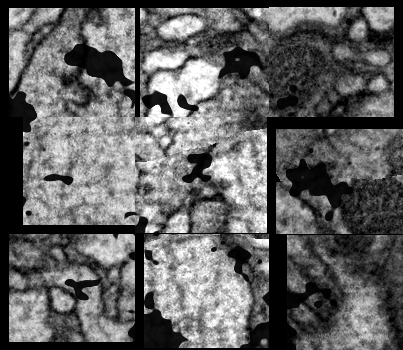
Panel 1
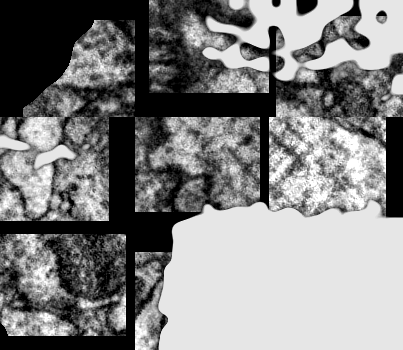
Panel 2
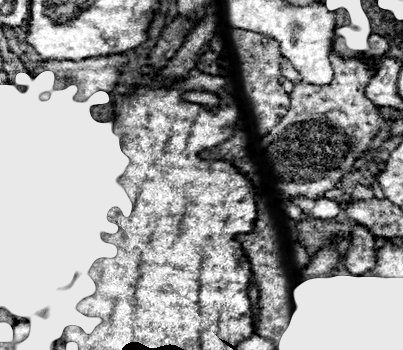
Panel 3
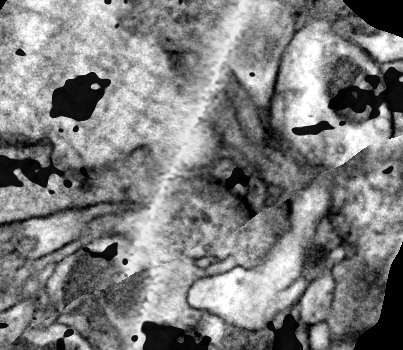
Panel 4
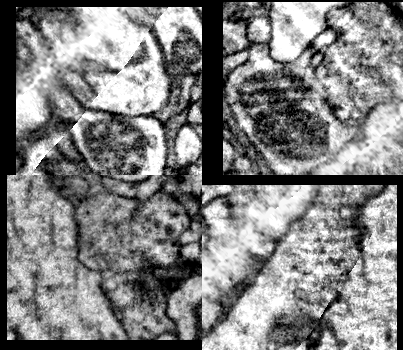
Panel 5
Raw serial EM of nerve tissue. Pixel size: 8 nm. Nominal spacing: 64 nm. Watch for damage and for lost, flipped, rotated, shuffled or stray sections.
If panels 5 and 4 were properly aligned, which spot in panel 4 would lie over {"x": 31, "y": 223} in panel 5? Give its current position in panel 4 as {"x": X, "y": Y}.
{"x": 132, "y": 86}

